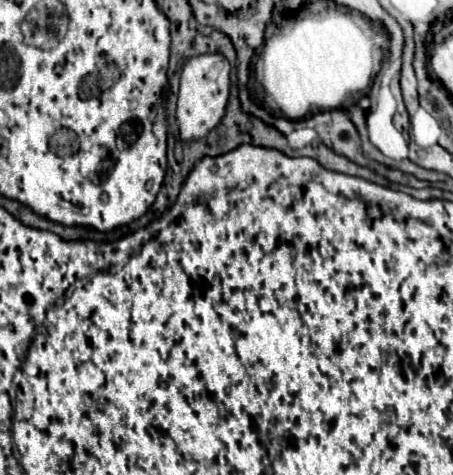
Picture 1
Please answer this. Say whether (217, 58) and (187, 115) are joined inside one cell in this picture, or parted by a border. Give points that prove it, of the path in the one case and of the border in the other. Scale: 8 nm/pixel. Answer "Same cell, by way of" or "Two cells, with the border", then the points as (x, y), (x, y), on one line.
Same cell, by way of (197, 73), (192, 119)

